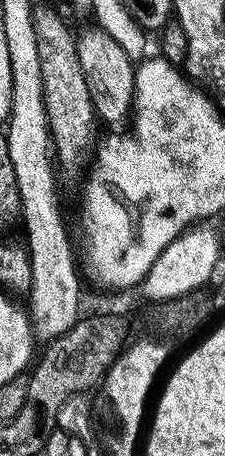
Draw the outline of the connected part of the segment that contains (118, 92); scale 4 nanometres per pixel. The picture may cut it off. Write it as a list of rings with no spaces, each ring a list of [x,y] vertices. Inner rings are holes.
[[[103,29],[85,30],[76,37],[80,63],[93,94],[96,117],[109,126],[121,126],[128,118],[130,121],[137,101],[137,66],[134,59],[129,58],[127,52],[123,52],[123,48],[119,48],[119,44],[115,44],[115,40],[111,40],[109,33]]]

